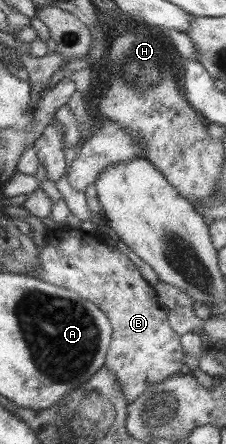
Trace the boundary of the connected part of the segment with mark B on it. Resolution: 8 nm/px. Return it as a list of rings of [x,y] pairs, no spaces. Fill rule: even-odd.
[[[68,226],[47,231],[44,242],[43,247],[37,247],[37,270],[31,270],[31,272],[27,272],[27,275],[35,273],[37,279],[41,281],[69,289],[85,300],[92,301],[97,308],[101,309],[101,312],[105,313],[105,316],[111,321],[112,338],[108,352],[104,356],[104,364],[116,376],[117,384],[120,385],[127,403],[139,398],[145,390],[148,390],[149,385],[160,383],[161,380],[178,374],[177,370],[183,364],[179,335],[167,326],[165,312],[159,308],[153,288],[147,286],[147,282],[141,278],[141,274],[137,270],[139,262],[135,258],[121,247],[113,250],[113,247],[107,248],[107,246],[95,242],[93,238],[87,240],[83,231]]]

